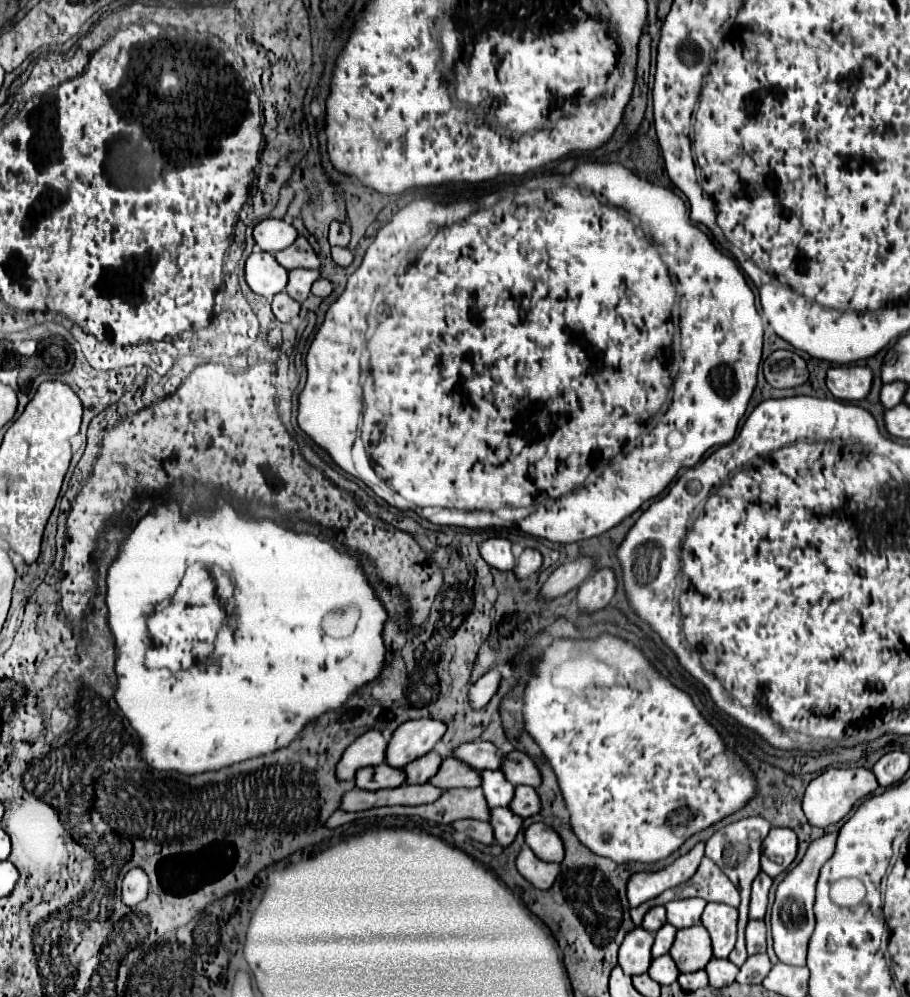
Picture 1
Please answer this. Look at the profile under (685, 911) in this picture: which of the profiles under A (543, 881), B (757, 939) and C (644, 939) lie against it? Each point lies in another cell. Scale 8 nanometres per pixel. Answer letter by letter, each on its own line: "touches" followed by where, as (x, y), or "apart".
A: apart
B: apart
C: apart

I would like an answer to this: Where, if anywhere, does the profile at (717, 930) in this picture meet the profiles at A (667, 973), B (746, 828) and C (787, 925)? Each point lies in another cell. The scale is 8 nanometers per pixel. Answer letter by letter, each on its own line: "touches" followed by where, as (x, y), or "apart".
A: apart
B: touches (736, 932)
C: apart

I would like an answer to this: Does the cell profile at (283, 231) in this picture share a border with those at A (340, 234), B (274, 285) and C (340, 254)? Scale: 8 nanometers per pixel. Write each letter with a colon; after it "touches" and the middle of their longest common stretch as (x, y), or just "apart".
A: apart
B: touches (264, 251)
C: apart

